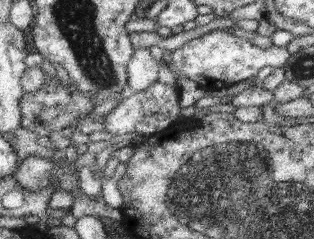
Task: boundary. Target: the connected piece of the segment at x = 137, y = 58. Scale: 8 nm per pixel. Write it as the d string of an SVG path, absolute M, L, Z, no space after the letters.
M148 48L135 50L127 67L129 92L142 92L158 81L158 63Z

